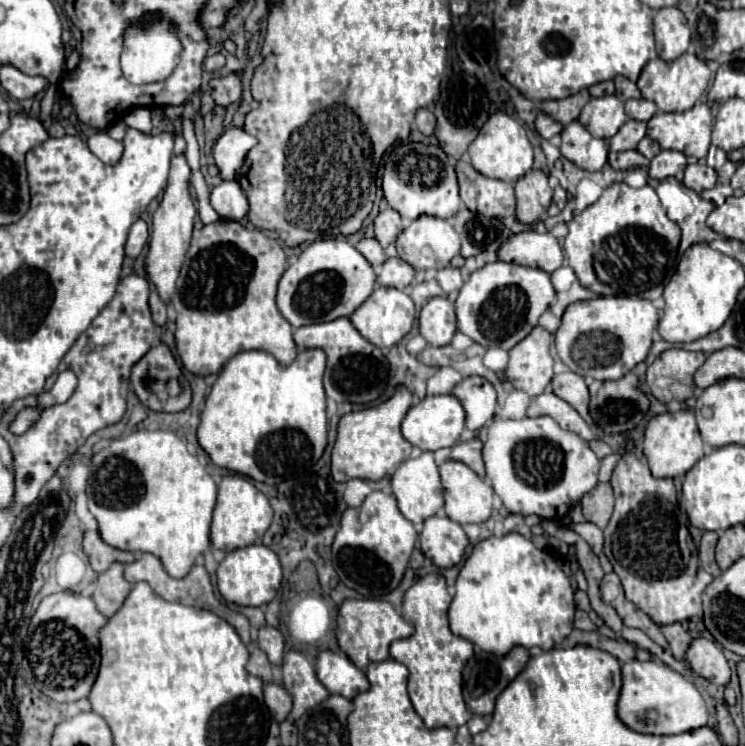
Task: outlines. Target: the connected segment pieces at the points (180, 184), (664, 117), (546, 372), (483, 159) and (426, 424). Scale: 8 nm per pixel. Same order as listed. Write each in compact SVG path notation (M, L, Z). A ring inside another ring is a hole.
M174 154L172 162L170 162L170 174L168 174L168 182L166 182L166 188L162 194L162 202L152 216L152 234L150 234L150 248L148 248L148 256L146 256L146 272L148 272L150 280L156 284L158 294L164 302L168 302L170 294L174 292L176 278L180 274L180 266L184 262L184 254L190 244L194 218L198 214L194 200L190 196L190 174L192 172L186 162L186 156Z
M696 102L684 112L658 112L648 120L648 136L660 144L660 148L680 150L686 156L704 160L710 148L712 112L708 104Z
M536 326L522 342L518 342L518 346L514 346L510 352L508 352L510 360L508 360L508 368L504 372L504 378L516 388L516 390L522 390L530 396L538 396L542 394L550 380L552 380L552 366L554 366L554 360L550 356L550 332L546 332L544 328Z
M496 112L488 118L478 138L470 144L468 156L470 156L472 166L480 174L488 178L498 178L504 182L514 182L532 168L532 144L526 136L526 130L518 120L514 120L506 112Z
M452 394L422 398L408 410L408 414L402 420L402 436L420 450L434 452L438 448L450 448L456 444L462 430L464 430L464 408Z

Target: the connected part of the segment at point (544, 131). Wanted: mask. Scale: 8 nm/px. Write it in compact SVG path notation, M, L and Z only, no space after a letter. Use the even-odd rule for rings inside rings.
M538 114L538 118L536 118L536 130L538 130L538 134L540 134L542 138L552 138L552 136L560 134L562 128L564 128L564 126L562 126L560 122L552 120L552 118L546 116L546 114Z

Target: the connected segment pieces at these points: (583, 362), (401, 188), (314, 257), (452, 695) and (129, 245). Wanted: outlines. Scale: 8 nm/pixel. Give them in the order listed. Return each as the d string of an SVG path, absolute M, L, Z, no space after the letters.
M600 296L574 302L564 310L562 324L554 334L556 350L562 362L576 374L596 380L618 380L646 358L656 324L658 310L650 300L638 296Z
M404 142L392 148L382 174L382 190L386 202L408 220L416 220L422 214L450 218L462 204L458 196L456 174L444 150L440 146L428 146L420 142Z
M332 238L332 240L318 240L310 244L294 264L288 266L288 270L282 274L276 294L276 304L280 314L294 326L304 324L316 324L316 322L330 322L340 316L350 316L374 290L376 274L370 266L370 262L344 238Z
M432 572L416 580L406 590L402 602L402 616L414 624L416 632L406 640L392 642L390 656L408 668L408 694L414 710L424 720L424 724L428 728L446 726L456 730L472 716L462 698L462 668L472 656L472 642L450 632L446 610L451 601L452 596L442 574Z
M138 220L132 224L130 228L130 234L128 234L128 242L126 242L126 256L130 258L136 258L142 248L146 246L148 242L148 228L146 228L146 222L144 220Z

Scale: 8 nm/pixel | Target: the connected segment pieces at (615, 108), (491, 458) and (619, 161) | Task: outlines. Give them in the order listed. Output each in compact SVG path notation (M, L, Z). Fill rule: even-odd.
M616 96L590 98L588 104L582 108L578 122L582 122L582 126L592 136L610 140L620 130L620 126L626 122L624 102L618 100Z
M494 416L488 424L488 440L484 442L482 456L486 464L486 480L490 482L490 486L500 496L508 512L522 516L536 514L540 518L562 520L570 512L570 508L598 484L598 458L588 448L588 442L574 432L562 430L550 416L526 416L522 420L504 420L500 416Z
M624 150L624 152L610 152L608 162L614 170L628 170L636 166L648 166L650 160L642 156L638 150Z

